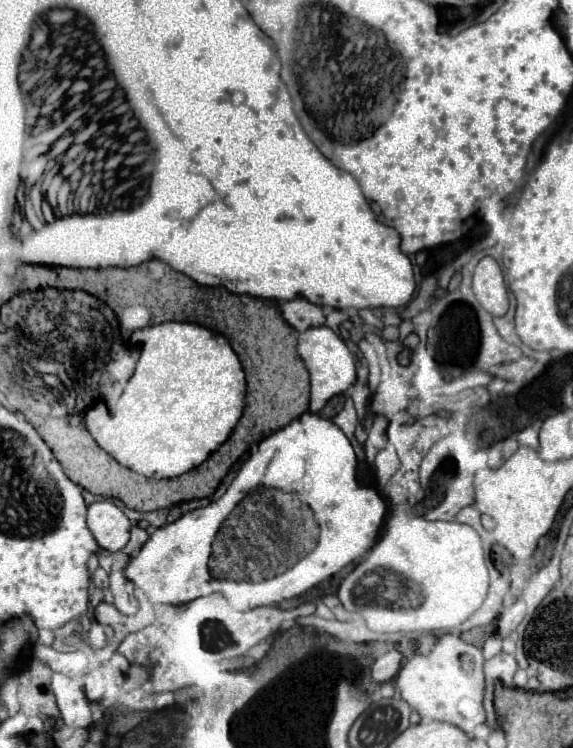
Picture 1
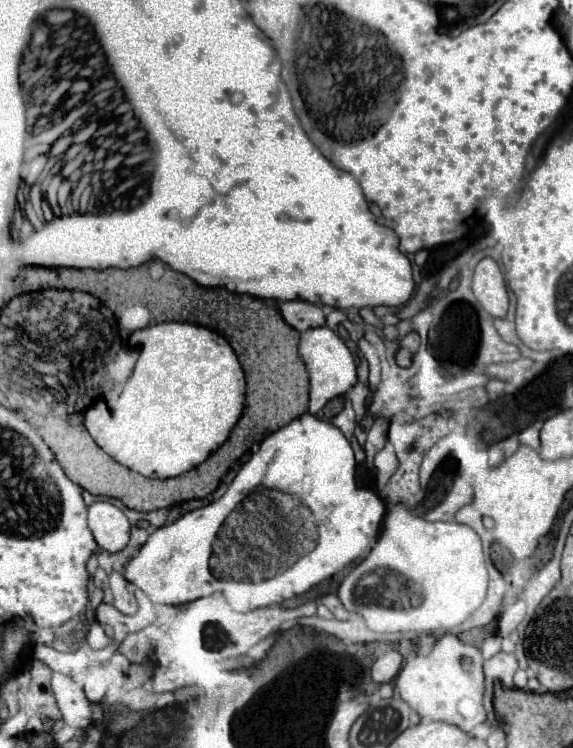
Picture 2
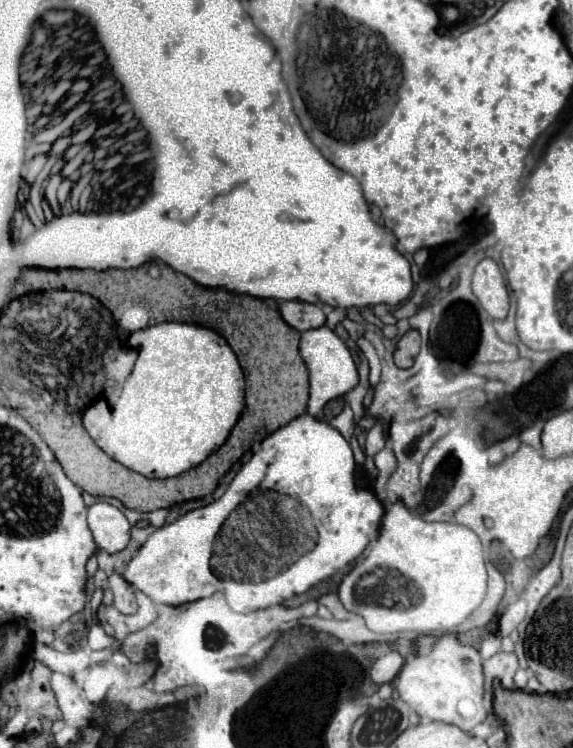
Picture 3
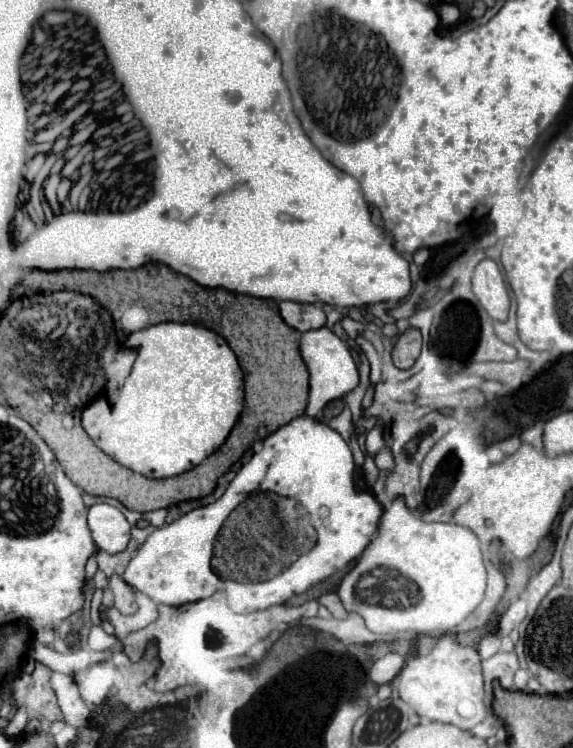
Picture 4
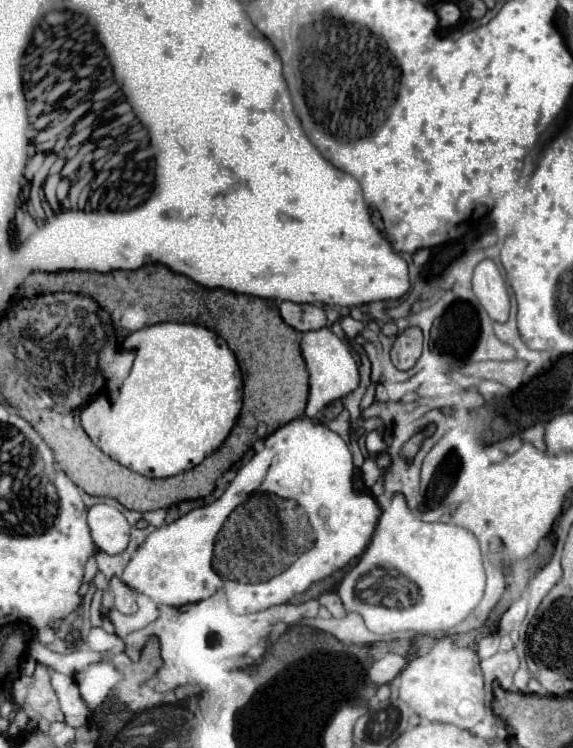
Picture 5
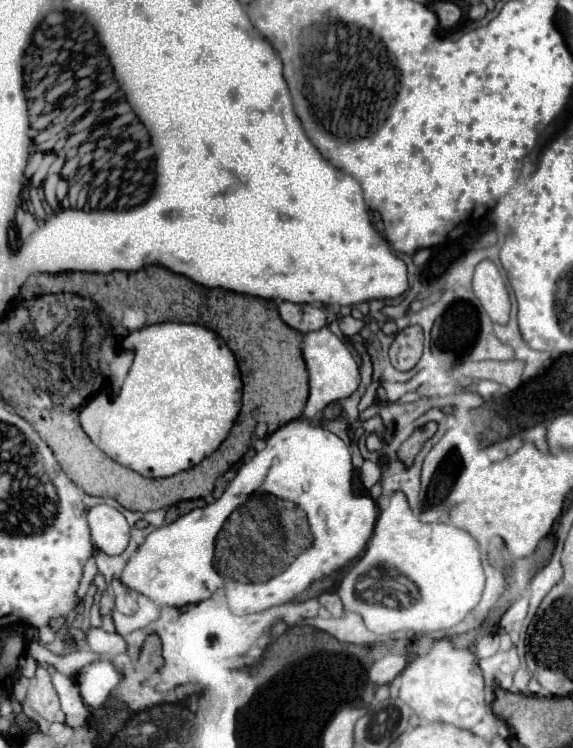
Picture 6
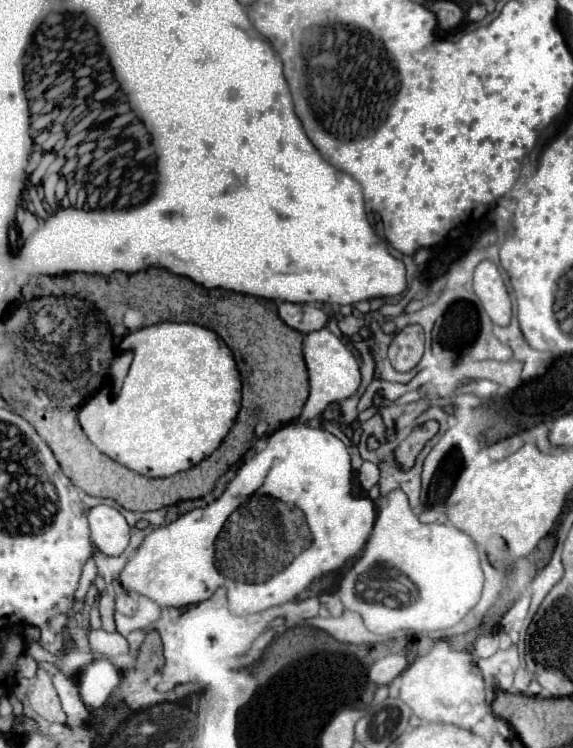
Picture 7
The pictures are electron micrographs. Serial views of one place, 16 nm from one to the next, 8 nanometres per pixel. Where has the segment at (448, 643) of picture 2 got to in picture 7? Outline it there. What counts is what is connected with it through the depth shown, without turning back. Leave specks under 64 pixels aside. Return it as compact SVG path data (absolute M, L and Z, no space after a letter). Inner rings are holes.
M438 640L434 648L428 654L418 656L400 678L400 700L404 700L404 704L408 704L422 720L456 724L470 730L488 712L484 700L484 680L476 658L468 650L452 650L448 640Z

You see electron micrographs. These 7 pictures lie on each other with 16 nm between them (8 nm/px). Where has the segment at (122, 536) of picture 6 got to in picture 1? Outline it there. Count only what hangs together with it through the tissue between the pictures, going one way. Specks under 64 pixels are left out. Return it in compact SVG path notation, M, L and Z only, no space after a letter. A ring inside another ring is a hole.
M108 500L88 506L88 528L100 548L110 552L122 550L130 540L130 520L116 504Z

